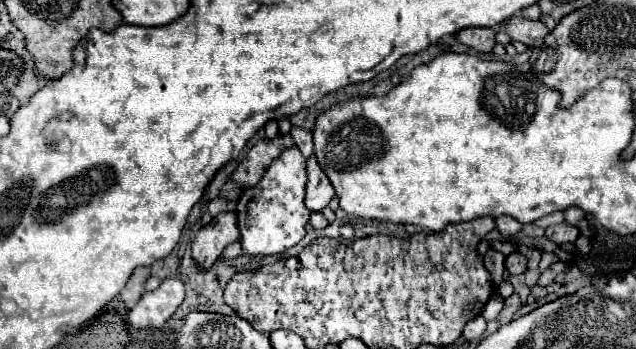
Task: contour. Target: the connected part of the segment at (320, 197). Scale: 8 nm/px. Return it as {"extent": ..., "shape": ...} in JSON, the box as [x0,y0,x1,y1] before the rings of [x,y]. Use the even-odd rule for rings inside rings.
{"extent":[305,155,335,211],"shape":[[[311,155],[307,159],[307,195],[305,195],[305,205],[309,211],[323,211],[329,201],[333,199],[335,191],[331,181],[327,181],[327,175],[323,169],[317,165],[315,157]]]}

